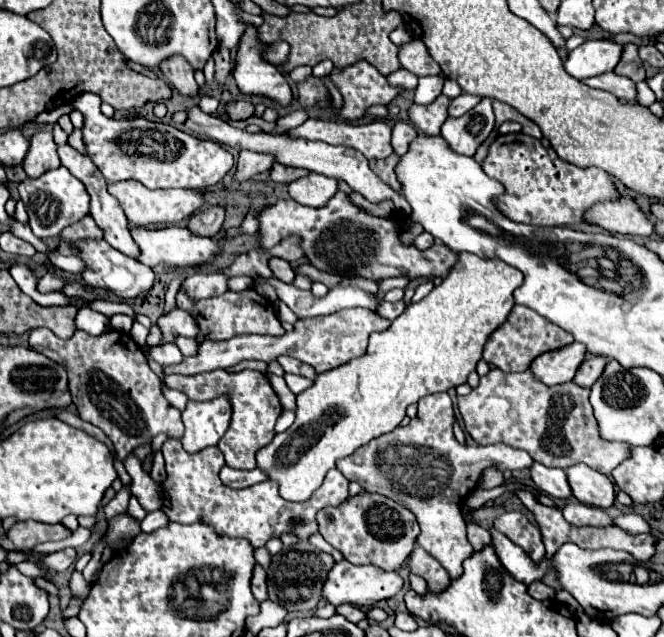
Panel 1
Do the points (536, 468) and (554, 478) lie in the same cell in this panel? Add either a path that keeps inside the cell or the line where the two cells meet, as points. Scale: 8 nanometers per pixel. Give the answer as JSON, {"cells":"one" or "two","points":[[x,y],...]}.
{"cells":"one","points":[[546,474]]}

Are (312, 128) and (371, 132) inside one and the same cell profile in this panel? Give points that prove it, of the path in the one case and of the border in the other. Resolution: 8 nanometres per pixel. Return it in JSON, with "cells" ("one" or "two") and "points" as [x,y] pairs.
{"cells":"one","points":[[342,127]]}

